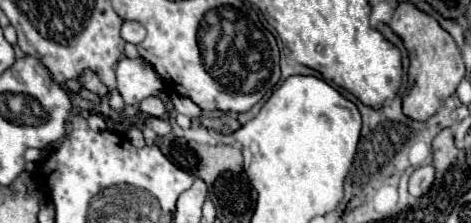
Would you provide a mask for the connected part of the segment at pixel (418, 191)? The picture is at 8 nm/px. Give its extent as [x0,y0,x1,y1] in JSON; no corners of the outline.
[409,165,435,197]

